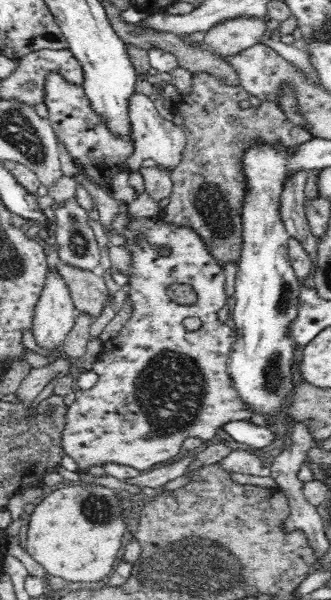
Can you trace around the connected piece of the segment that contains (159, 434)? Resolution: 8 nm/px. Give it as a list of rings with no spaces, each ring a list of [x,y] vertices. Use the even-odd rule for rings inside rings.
[[[116,200],[116,203],[120,211],[110,227],[116,235],[125,239],[121,247],[129,253],[127,275],[130,279],[131,314],[116,337],[103,341],[101,352],[91,368],[98,376],[96,383],[90,389],[76,389],[75,401],[67,408],[62,449],[76,460],[80,470],[87,470],[89,465],[95,463],[102,465],[110,461],[143,471],[154,463],[181,455],[182,443],[188,437],[200,437],[204,441],[212,439],[227,421],[252,421],[256,417],[255,409],[240,399],[240,392],[236,391],[232,376],[228,374],[228,359],[236,345],[236,331],[221,324],[216,317],[216,313],[228,301],[223,265],[212,257],[206,242],[194,229],[167,223],[161,215],[153,218],[134,217],[127,202]],[[173,284],[192,287],[196,294],[196,305],[178,305],[170,300],[167,290]],[[186,317],[199,317],[204,326],[188,331],[182,324]],[[144,423],[158,427],[146,427],[144,433],[136,431],[136,427]]]

